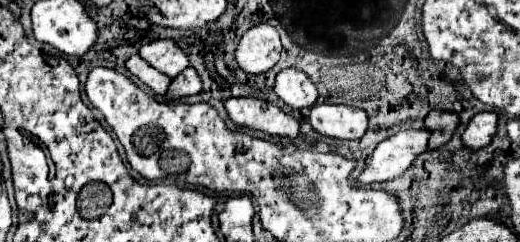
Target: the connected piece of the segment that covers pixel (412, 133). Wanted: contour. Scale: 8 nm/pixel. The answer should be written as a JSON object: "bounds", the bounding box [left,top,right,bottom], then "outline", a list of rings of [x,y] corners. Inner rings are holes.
{"bounds":[356,129,430,185],"outline":[[[410,129],[384,139],[382,143],[378,143],[374,153],[370,155],[370,163],[366,165],[366,169],[360,173],[356,181],[364,185],[384,183],[402,175],[412,165],[416,155],[428,149],[426,147],[428,137],[430,137],[428,129],[420,129],[420,131]]]}

